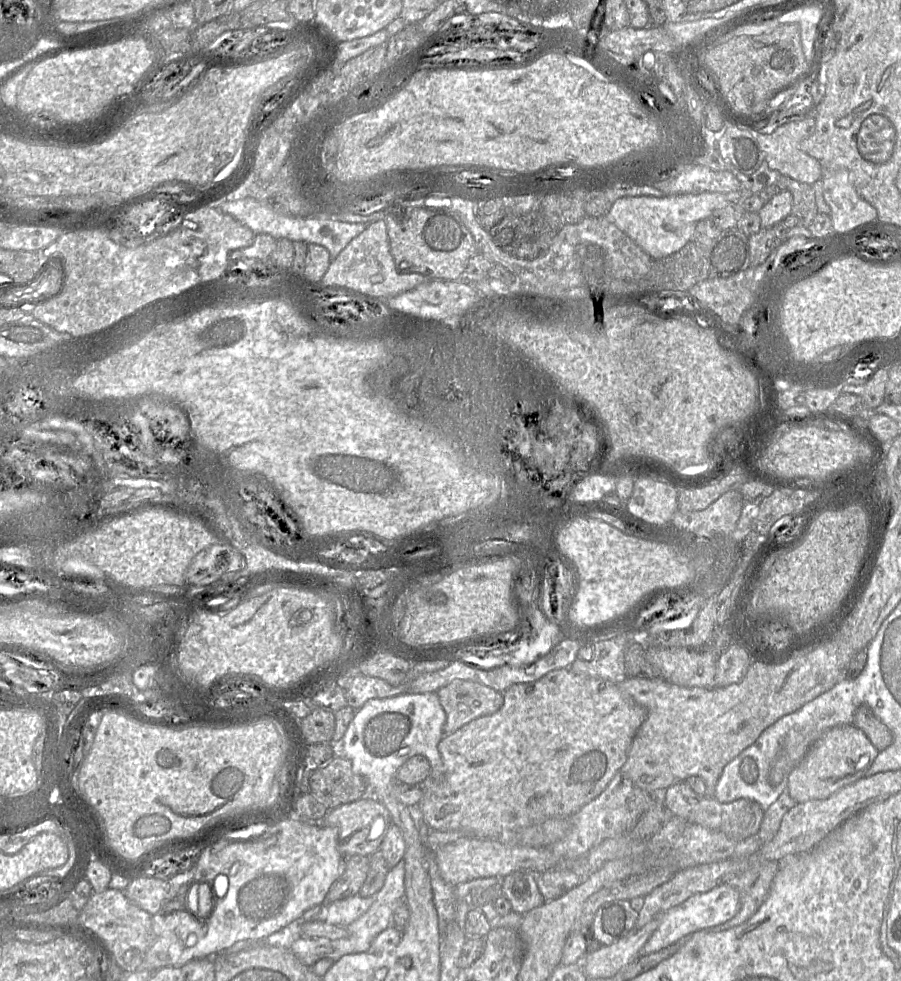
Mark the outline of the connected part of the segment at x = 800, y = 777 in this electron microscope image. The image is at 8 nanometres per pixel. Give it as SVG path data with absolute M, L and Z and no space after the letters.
M853 724L827 730L810 747L802 761L788 776L788 791L798 803L826 799L839 789L866 777L879 751L865 733Z

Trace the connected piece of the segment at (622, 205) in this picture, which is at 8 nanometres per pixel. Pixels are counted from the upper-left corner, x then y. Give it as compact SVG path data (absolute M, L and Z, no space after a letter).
M719 192L689 193L676 196L626 196L617 199L606 215L634 243L652 259L667 257L692 238L700 220L709 219L716 208L722 208L732 201L739 200L746 212L759 212L764 201L758 194L724 194Z

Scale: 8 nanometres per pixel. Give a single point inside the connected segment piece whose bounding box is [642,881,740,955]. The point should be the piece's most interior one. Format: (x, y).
(705, 910)

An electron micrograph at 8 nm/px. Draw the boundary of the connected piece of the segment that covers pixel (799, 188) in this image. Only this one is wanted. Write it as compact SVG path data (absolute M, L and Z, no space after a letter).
M781 175L776 185L781 191L789 191L793 196L791 214L799 219L798 226L809 227L818 214L812 185Z

